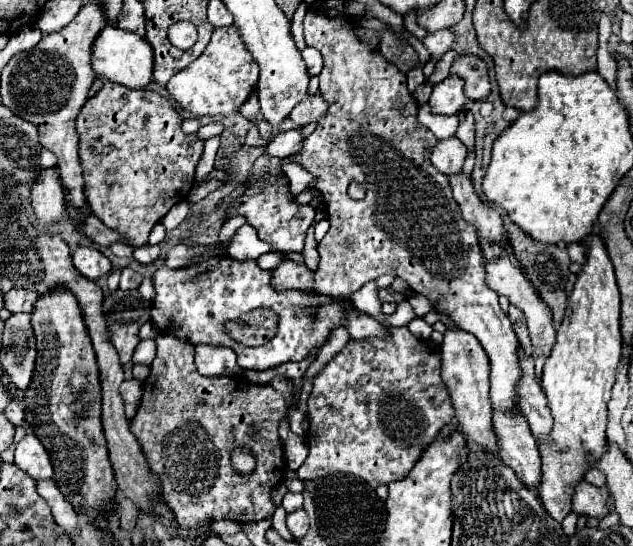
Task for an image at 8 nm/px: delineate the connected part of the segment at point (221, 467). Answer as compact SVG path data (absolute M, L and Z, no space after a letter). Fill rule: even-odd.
M159 335L155 343L157 357L151 363L151 375L145 381L141 407L131 421L131 431L141 443L149 465L161 477L165 503L171 507L183 527L195 527L221 519L233 519L245 525L273 515L275 509L271 503L271 489L283 481L287 471L279 443L279 425L287 417L285 397L271 385L255 385L243 377L203 377L195 367L195 349L189 343L169 335ZM251 425L255 425L261 433L259 439L249 437ZM247 445L255 455L257 465L253 473L241 475L233 469L231 455L235 449L247 449Z

